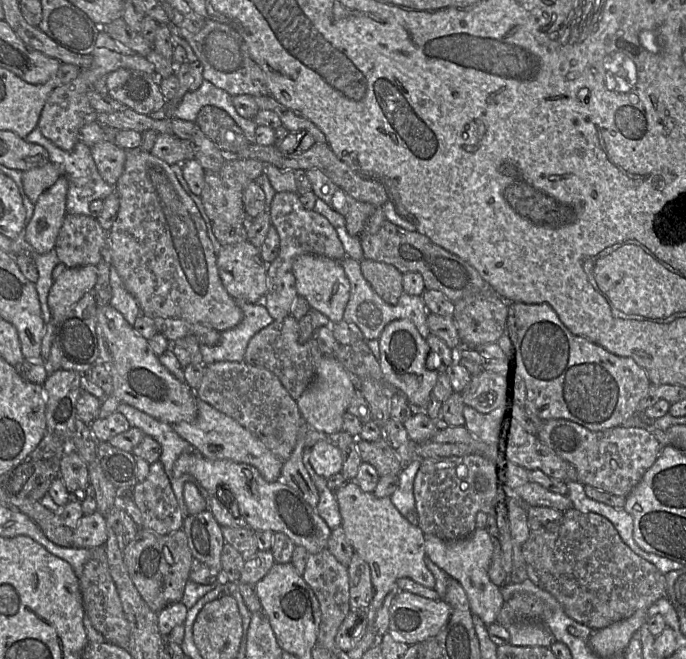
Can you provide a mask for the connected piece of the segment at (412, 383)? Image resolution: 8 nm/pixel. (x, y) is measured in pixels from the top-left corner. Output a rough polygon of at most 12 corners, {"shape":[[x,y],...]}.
{"shape":[[391,321],[379,337],[385,378],[416,414],[439,373],[414,323]]}

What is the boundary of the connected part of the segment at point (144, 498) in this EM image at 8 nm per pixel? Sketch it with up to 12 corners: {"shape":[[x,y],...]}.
{"shape":[[160,461],[134,486],[142,528],[183,528],[180,506]]}

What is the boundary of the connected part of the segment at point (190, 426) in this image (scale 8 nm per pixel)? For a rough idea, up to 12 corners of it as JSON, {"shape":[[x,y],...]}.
{"shape":[[196,398],[174,431],[205,458],[254,466],[278,482],[284,462],[252,432]]}

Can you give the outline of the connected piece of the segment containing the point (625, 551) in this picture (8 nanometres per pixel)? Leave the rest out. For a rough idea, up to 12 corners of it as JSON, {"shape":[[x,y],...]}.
{"shape":[[597,513],[530,531],[528,578],[593,631],[667,597]]}

